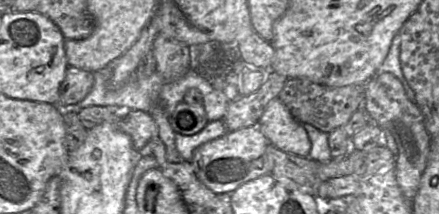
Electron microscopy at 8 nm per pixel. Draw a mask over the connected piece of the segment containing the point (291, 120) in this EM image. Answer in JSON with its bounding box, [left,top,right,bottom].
[257,97,311,157]

